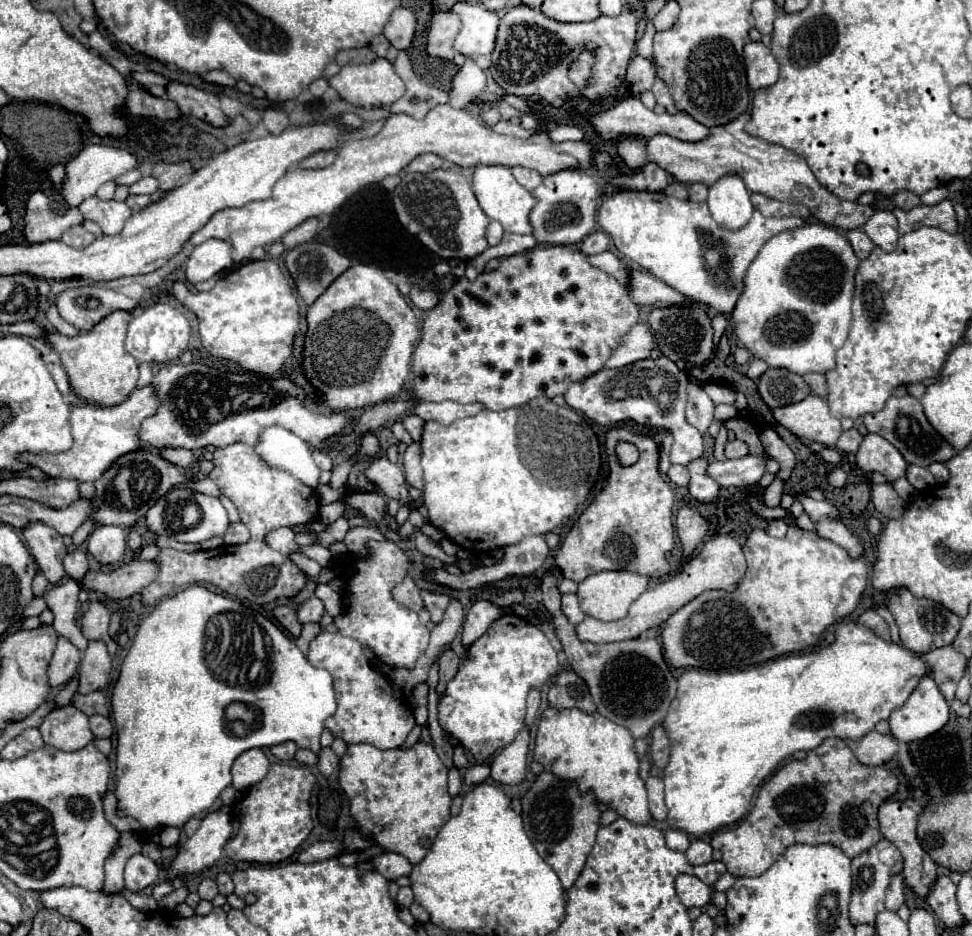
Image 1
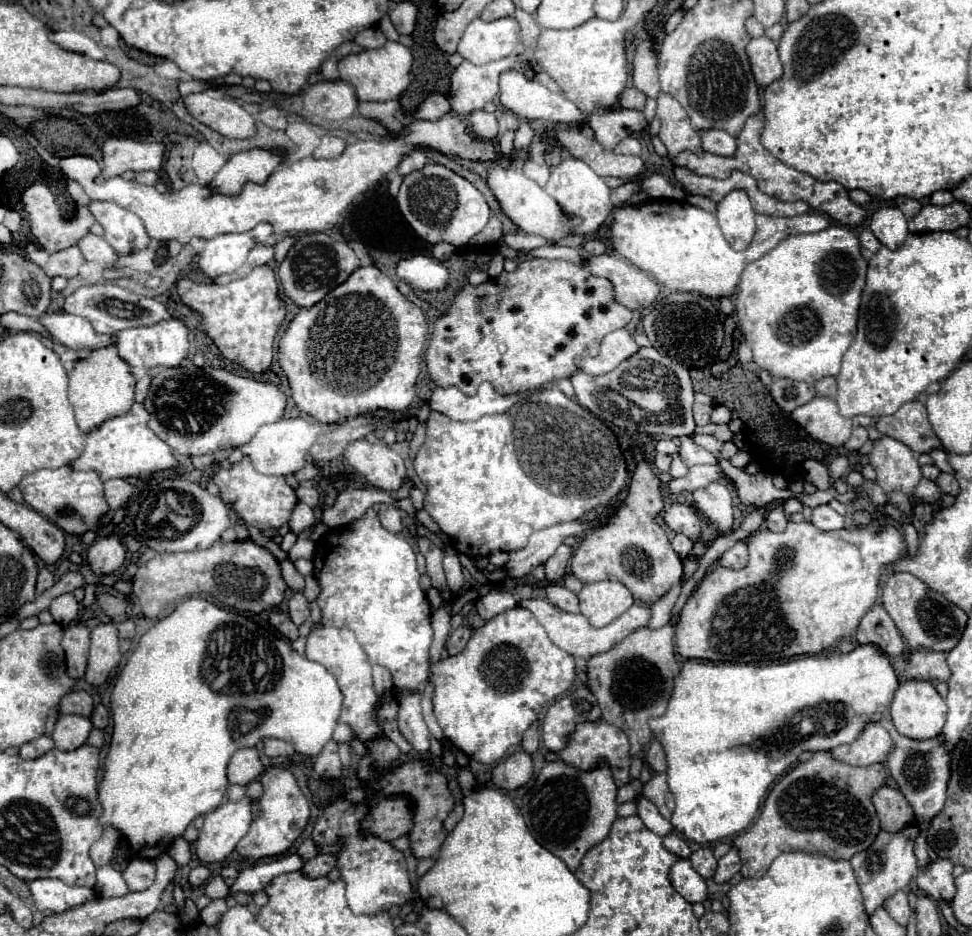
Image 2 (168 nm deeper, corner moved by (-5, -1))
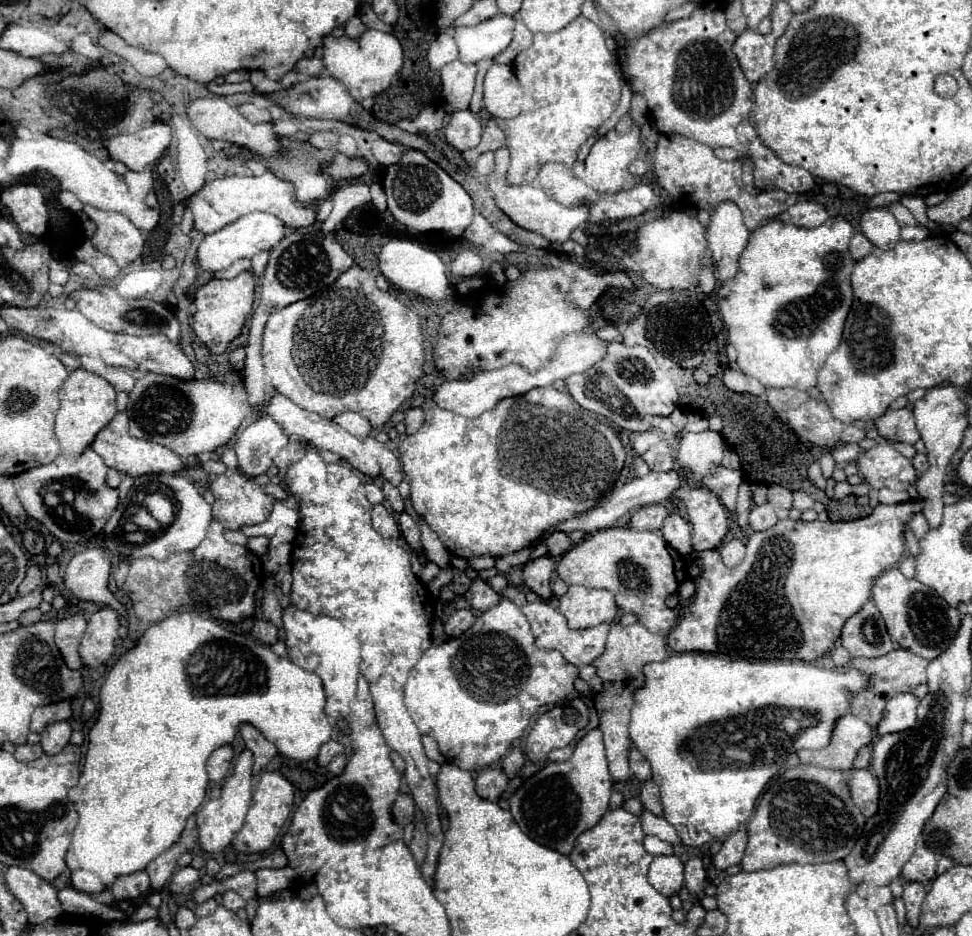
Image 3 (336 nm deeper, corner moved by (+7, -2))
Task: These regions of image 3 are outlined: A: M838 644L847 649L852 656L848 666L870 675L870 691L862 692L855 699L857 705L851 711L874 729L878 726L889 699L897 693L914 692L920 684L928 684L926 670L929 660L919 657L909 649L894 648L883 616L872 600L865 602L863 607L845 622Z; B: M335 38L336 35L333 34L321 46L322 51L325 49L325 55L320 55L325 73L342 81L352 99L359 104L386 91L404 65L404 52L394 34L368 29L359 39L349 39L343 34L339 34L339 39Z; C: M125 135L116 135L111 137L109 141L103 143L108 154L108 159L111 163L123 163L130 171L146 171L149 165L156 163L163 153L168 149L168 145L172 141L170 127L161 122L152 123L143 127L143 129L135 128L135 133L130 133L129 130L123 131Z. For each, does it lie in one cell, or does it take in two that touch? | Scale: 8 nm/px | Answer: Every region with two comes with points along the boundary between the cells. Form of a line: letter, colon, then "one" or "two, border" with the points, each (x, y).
A: two, border (893, 648), (880, 656), (852, 658)
B: one
C: one

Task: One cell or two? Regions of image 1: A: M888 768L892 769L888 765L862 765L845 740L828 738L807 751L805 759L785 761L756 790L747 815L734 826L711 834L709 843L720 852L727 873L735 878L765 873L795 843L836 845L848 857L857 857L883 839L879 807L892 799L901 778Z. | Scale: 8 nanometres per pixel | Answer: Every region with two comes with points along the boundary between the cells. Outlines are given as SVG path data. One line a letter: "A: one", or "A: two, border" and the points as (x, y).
A: one

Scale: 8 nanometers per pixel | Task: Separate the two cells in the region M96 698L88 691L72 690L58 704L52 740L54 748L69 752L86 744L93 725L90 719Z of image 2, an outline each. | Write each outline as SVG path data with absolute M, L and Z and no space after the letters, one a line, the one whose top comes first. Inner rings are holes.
M72 690L65 694L58 704L56 714L61 717L67 714L78 714L90 717L94 712L96 698L92 697L88 691Z
M78 714L57 717L57 723L55 723L52 733L54 748L58 748L62 752L76 750L79 746L86 744L92 728L90 717Z

